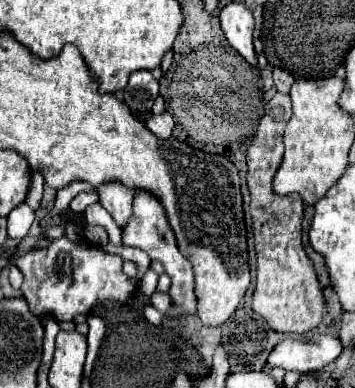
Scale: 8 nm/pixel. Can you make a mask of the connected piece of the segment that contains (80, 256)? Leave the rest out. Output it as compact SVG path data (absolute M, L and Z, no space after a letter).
M68 238L54 240L48 248L34 248L16 260L24 272L22 296L36 316L54 316L72 322L76 314L90 314L98 302L128 302L136 294L136 282L122 272L122 258L108 254L88 242L76 244Z

